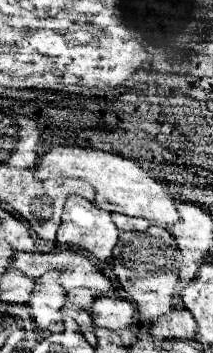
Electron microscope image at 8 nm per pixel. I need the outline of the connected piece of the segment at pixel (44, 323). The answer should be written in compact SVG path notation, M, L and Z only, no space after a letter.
M45 273L39 279L35 279L35 289L25 305L33 309L33 321L37 329L47 329L47 331L61 331L61 315L57 315L65 303L65 293L63 287L57 285L59 273Z

